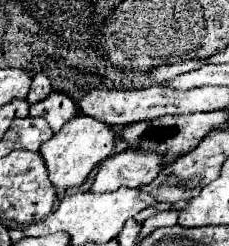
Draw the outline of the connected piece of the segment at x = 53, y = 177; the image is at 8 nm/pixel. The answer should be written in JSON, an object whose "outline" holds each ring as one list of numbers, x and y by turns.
{"outline":[[80,115,80,117,70,119,48,143,42,143,38,153,42,155,42,159,44,159,46,167,48,167,48,177,52,181,52,185,60,187,60,189,70,189,70,187,82,185,86,181,86,177,90,175,90,171,100,161,110,157,112,147,114,147,112,127,100,123,100,121,92,119,92,117]]}

